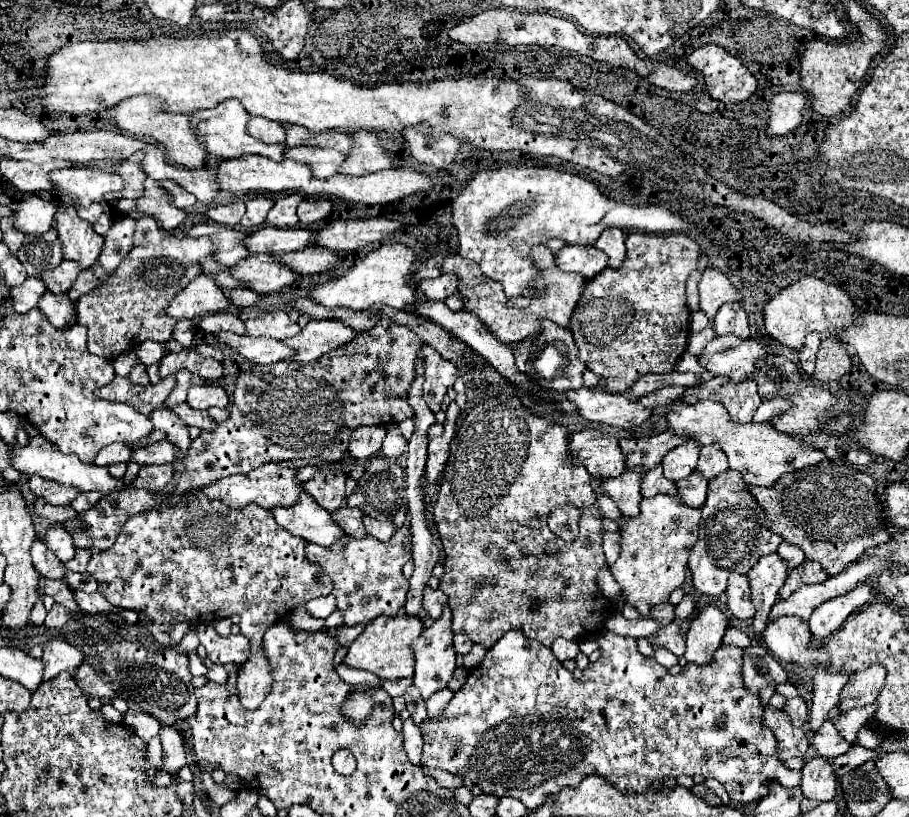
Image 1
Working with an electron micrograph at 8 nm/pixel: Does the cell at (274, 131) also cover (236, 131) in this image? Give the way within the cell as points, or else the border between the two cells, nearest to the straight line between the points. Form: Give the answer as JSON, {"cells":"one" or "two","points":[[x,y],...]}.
{"cells":"two","points":[[251,116],[247,128],[248,133],[252,137],[267,144],[285,143]]}

